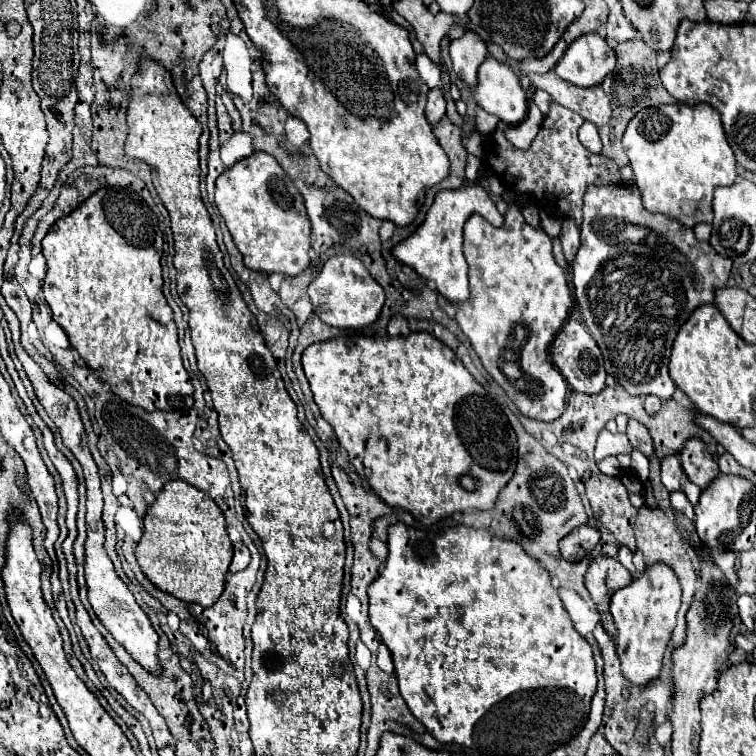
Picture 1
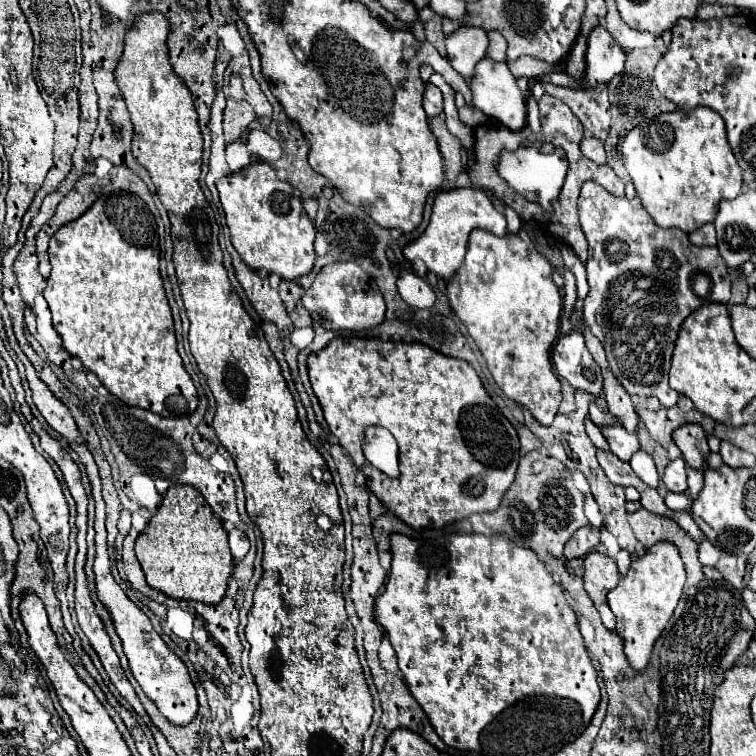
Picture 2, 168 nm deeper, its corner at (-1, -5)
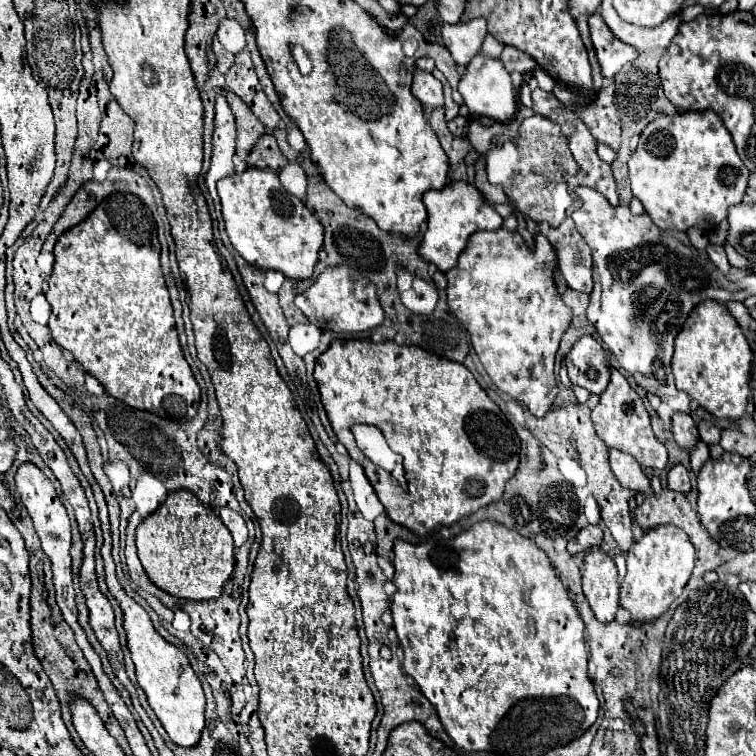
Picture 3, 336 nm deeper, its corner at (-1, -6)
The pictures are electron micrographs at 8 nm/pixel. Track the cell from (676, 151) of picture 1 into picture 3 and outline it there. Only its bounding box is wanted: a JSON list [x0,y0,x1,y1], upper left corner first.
[629,111,749,231]

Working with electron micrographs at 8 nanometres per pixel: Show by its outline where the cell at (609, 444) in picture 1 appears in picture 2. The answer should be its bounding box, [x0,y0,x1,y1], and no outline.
[585,424,609,450]

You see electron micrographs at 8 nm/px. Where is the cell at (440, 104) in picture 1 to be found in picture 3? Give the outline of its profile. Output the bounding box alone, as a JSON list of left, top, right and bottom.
[413,71,443,107]

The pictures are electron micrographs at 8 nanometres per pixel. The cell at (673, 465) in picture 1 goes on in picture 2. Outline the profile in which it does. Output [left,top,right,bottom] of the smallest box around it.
[663,458,687,492]

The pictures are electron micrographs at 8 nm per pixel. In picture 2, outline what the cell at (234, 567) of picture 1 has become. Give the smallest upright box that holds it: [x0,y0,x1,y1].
[229,528,249,560]

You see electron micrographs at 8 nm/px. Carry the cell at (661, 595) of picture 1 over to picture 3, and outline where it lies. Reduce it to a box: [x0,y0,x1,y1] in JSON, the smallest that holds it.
[621,525,693,623]

